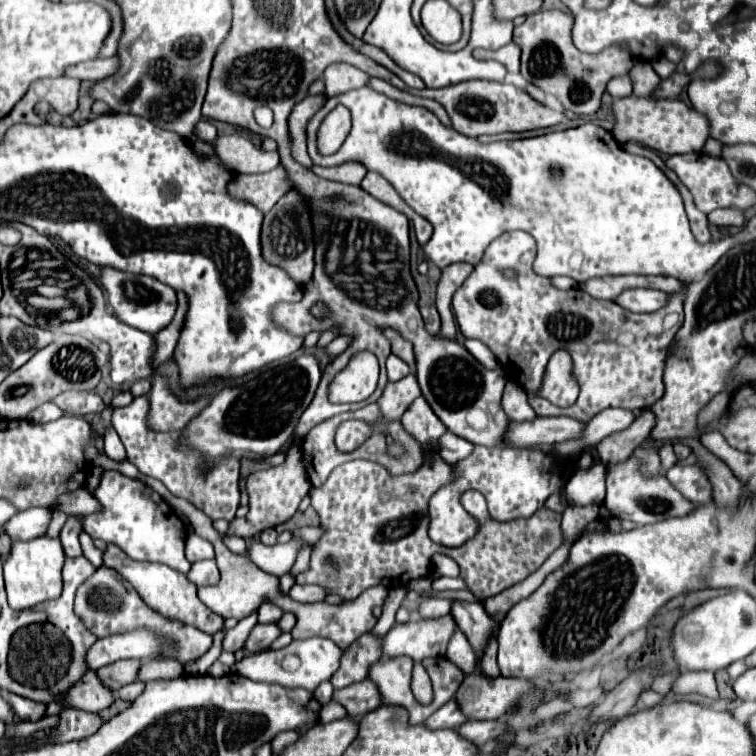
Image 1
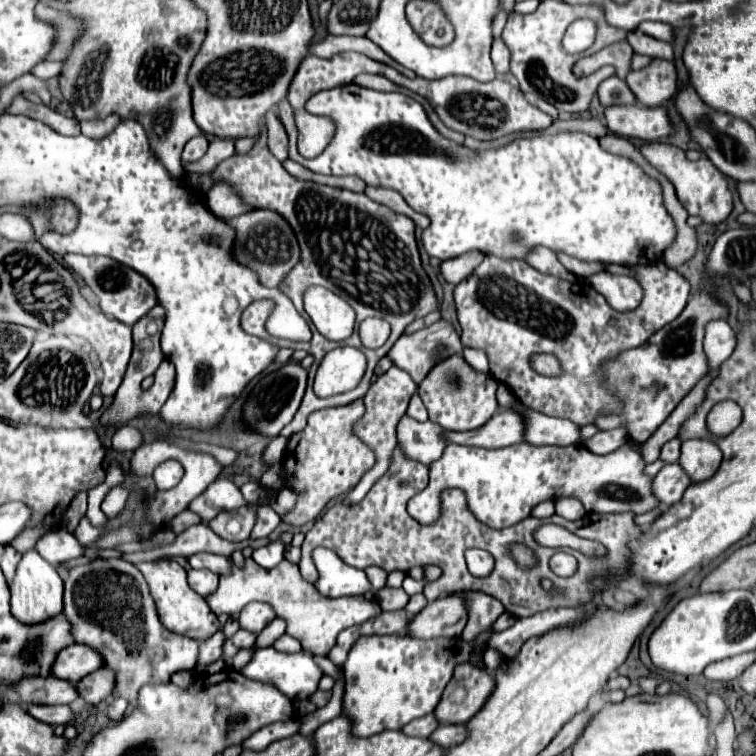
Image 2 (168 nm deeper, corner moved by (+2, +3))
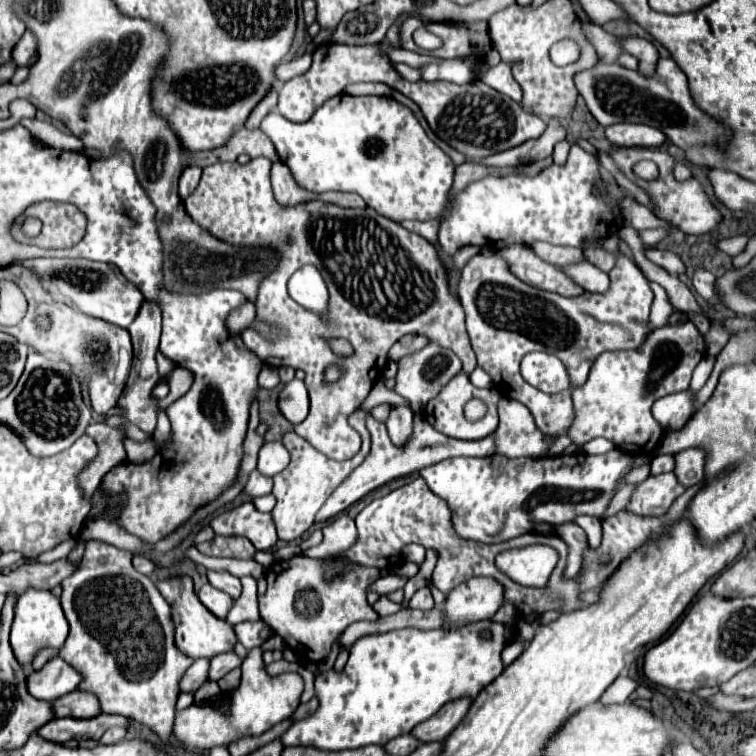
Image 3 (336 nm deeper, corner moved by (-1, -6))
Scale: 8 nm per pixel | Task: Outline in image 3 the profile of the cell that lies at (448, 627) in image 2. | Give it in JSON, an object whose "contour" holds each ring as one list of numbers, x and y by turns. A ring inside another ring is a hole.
{"contour":[[470,578,472,588,464,582,456,586,446,598,446,628,462,628,476,620,486,620,504,604,502,584,494,578]]}

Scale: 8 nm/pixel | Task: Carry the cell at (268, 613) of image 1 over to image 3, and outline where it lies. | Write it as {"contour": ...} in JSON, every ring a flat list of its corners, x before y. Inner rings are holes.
{"contour":[[258,620,258,622,240,622,240,624,234,626,234,632,238,636,238,642,246,650,262,646,272,636,272,628,262,620]]}

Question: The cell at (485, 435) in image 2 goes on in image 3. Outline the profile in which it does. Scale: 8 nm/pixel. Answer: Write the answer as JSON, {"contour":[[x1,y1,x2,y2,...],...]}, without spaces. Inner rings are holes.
{"contour":[[372,416,366,418,366,428,372,436,372,450,366,456,366,462,362,462,358,468,354,468,354,472,350,472,350,476,346,476,344,482,340,482,340,486,328,496,328,500,324,502,324,506,318,510,316,514,316,522,326,522,330,518,334,518,336,514,344,512,348,506,352,506,354,502,358,502,362,496,366,496,368,492,380,488,382,484,400,478,400,476,408,476,412,472,420,472,426,466,432,466,436,462,442,462,446,458,456,458,456,456,474,456,474,458,484,458,484,456,492,456,494,454,494,440,490,438,482,438,478,442,466,442,466,440,454,440,448,438,444,434,438,434,422,416,414,416,414,430,410,440,406,442,406,446,396,446,392,444,386,424,374,420]]}

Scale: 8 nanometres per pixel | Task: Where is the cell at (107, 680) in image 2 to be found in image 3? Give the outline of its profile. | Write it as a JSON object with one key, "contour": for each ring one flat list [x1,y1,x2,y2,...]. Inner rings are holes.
{"contour":[[70,692,62,698,56,698,52,702,52,710,56,718,94,718,100,714,100,704,96,700,96,696,88,694,88,692]]}

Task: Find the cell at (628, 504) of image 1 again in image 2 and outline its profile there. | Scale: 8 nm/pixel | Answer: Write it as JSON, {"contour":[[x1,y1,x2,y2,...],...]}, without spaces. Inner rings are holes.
{"contour":[[451,443,447,445,447,453,443,453,439,461,429,465,429,485,409,501,407,505,409,515,417,519,421,525,433,525,441,517,441,493,449,487,463,489,467,495,467,503,471,511,477,515,477,519,495,529,511,527,523,521,525,517,529,517,531,509,539,505,541,501,547,501,547,499,555,501,565,495,579,497,589,513,641,515,641,513,661,507,661,501,653,493,653,477,645,473,643,457,629,447,619,447,617,451,609,455,595,455,583,445,539,447,531,443,519,443,511,447,501,447,501,449,481,449,481,447,465,447,465,445]]}

